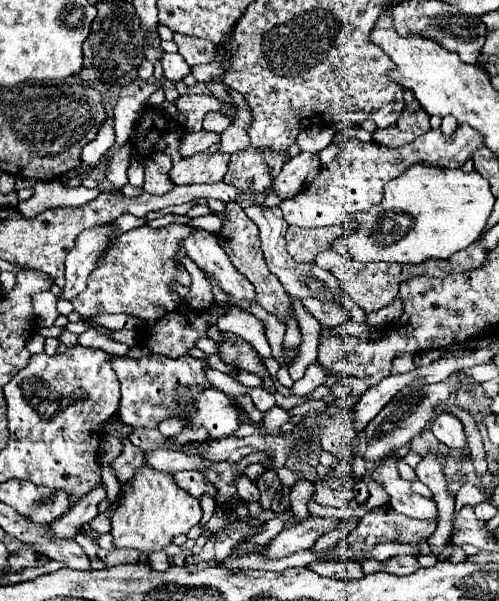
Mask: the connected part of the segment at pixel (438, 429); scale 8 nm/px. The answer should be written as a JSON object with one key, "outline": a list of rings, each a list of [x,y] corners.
{"outline":[[[440,413],[436,417],[436,421],[432,423],[432,433],[440,443],[448,447],[456,447],[456,449],[466,447],[466,435],[462,423],[448,413]]]}

